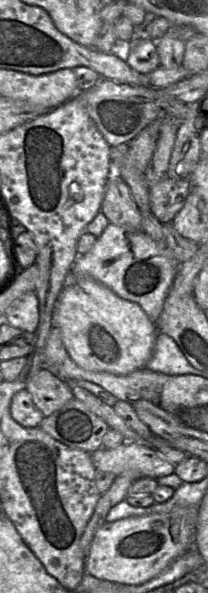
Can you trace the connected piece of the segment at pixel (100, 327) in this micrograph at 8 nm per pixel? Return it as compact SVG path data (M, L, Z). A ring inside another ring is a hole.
M70 274L56 301L52 327L60 330L67 353L79 367L116 375L146 368L159 333L137 303L119 297L93 279L73 278Z

